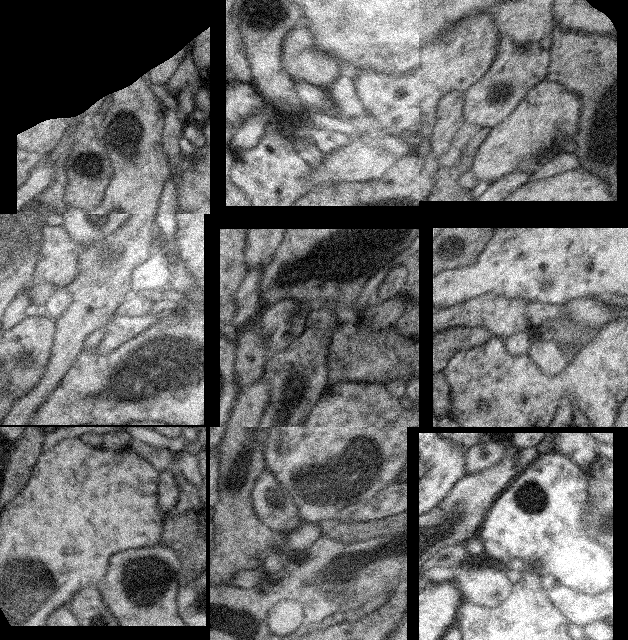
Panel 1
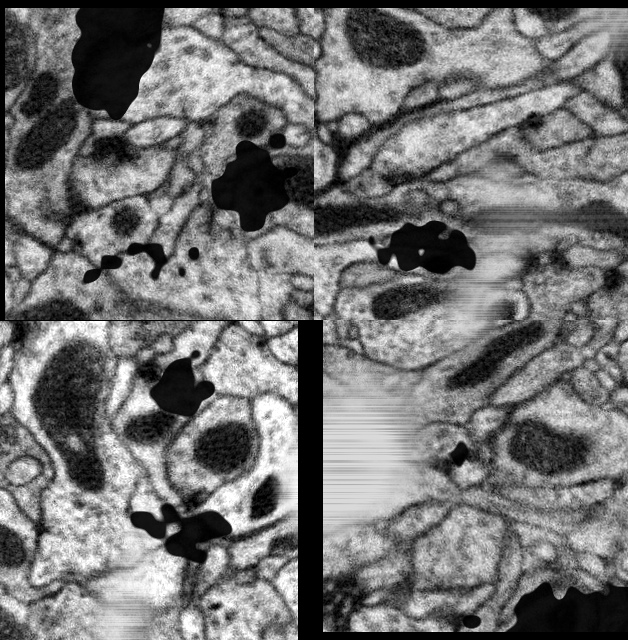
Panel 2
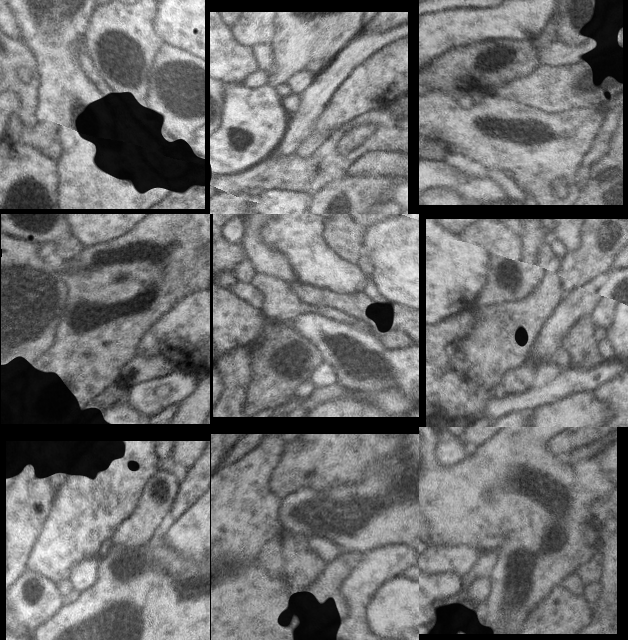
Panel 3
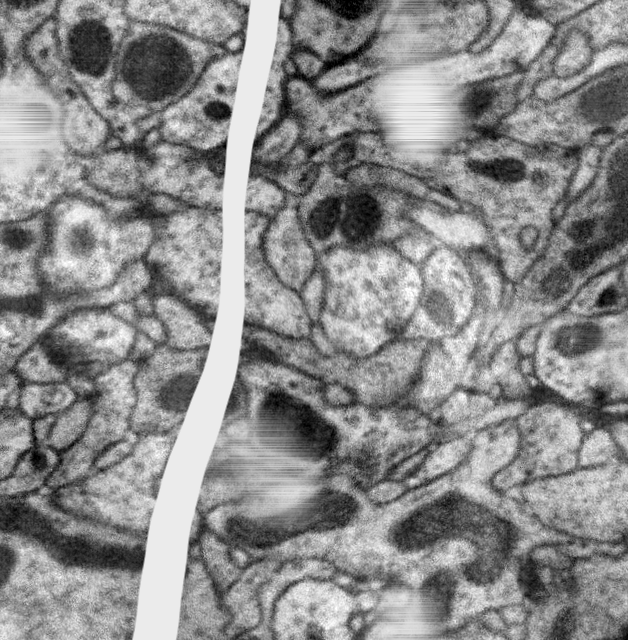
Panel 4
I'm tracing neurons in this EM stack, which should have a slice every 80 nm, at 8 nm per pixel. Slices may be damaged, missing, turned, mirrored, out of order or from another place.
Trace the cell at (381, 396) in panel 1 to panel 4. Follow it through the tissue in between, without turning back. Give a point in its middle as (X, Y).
(364, 298)

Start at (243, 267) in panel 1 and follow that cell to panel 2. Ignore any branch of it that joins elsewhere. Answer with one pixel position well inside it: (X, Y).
(467, 552)

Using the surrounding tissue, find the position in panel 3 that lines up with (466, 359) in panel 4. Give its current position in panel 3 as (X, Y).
(537, 328)

